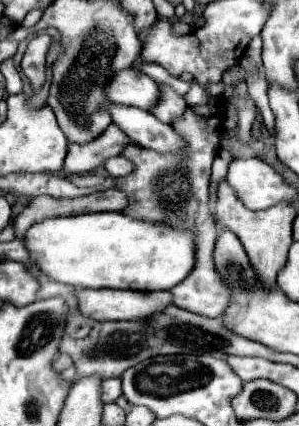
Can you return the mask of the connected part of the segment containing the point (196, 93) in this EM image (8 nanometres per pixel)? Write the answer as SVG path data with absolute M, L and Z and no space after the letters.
M191 81L191 89L187 91L187 95L183 97L187 105L197 105L197 103L203 103L205 101L205 91L199 87L197 81Z

